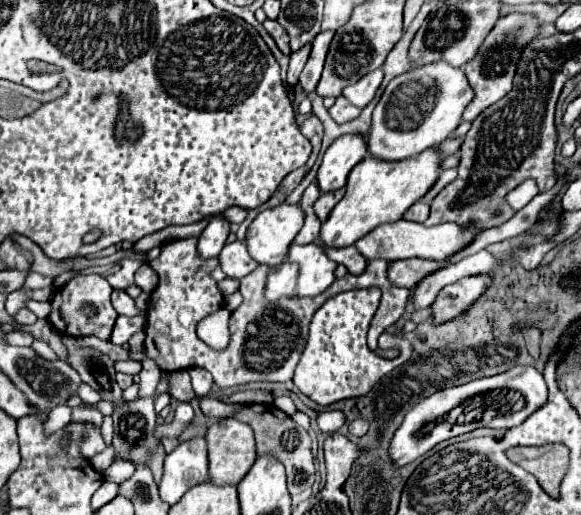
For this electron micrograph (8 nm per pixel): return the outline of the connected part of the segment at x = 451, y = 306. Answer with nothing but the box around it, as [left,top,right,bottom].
[431,275,489,323]

